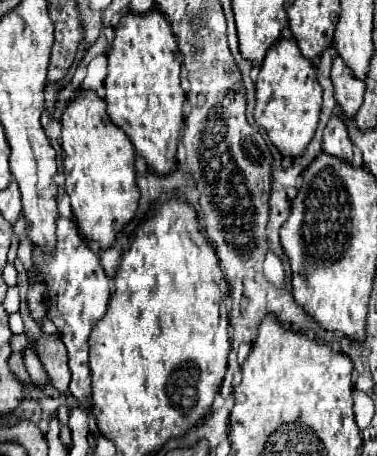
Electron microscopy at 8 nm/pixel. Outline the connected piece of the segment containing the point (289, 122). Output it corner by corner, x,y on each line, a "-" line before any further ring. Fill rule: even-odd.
280,37
266,53
256,79
254,119
266,129
270,141
282,155
298,157
310,143
322,107
322,87
316,79
316,67
304,59
292,37

